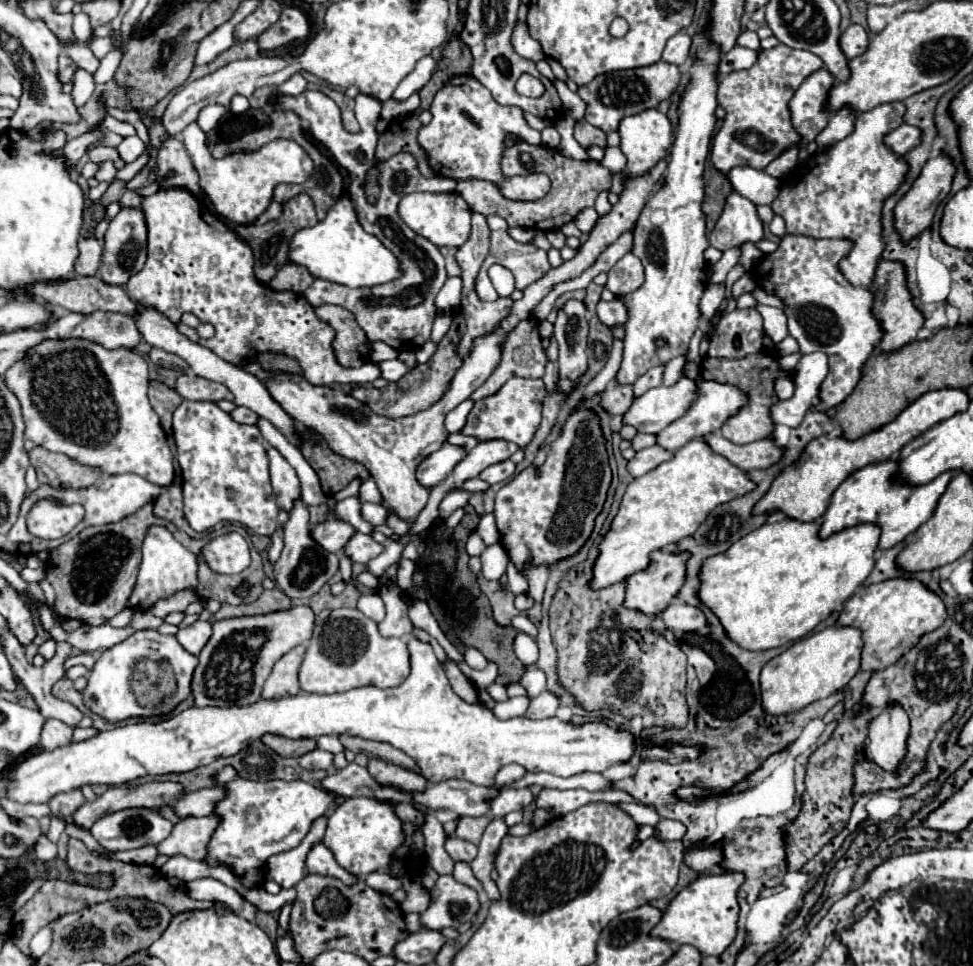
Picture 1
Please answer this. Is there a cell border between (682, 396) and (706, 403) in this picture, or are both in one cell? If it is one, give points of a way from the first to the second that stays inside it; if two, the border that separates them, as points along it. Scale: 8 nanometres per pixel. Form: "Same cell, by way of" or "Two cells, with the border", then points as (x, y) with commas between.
Two cells, with the border (657, 435), (661, 430), (669, 426), (671, 422), (676, 422), (679, 418), (685, 416), (689, 408), (697, 401), (698, 386), (696, 380)

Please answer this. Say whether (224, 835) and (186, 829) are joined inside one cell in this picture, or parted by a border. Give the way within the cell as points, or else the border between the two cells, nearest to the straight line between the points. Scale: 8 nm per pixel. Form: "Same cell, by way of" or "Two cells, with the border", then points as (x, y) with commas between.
Two cells, with the border (206, 862), (209, 842), (213, 837), (214, 831), (218, 828), (219, 823), (218, 814), (214, 813)

